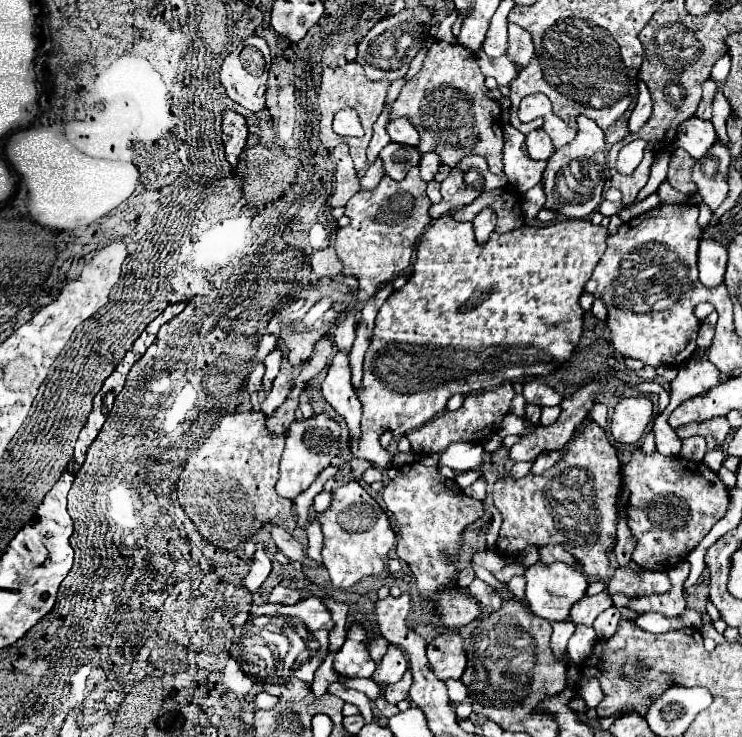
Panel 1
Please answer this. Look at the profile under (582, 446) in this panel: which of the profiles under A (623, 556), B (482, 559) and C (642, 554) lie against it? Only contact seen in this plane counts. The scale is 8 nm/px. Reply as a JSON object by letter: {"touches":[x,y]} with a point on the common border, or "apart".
{"A":{"touches":[615,533]},"B":{"touches":[502,556]},"C":{"touches":[621,474]}}

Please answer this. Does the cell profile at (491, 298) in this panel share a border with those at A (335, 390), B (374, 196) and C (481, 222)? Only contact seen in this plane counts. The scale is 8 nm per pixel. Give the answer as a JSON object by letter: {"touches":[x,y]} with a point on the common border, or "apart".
{"A":{"touches":[360,418]},"B":{"touches":[416,246]},"C":{"touches":[475,237]}}

